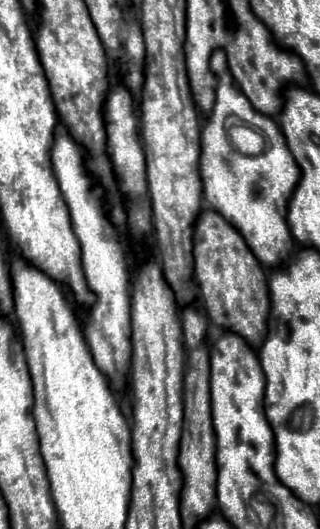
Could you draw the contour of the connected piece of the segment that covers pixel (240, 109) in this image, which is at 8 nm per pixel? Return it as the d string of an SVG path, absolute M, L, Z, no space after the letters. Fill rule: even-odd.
M222 48L212 52L210 70L218 78L218 84L216 84L214 108L206 118L206 124L200 136L202 140L200 176L204 184L204 198L246 238L246 244L250 246L254 256L266 268L274 268L278 266L278 262L282 262L282 258L286 258L286 254L290 254L290 250L294 250L292 234L286 226L286 202L290 200L290 194L298 184L300 170L286 146L286 138L278 128L278 124L270 116L252 108L250 100L234 82L228 70L226 52ZM230 114L260 128L262 134L266 134L268 138L268 144L270 144L268 150L262 152L260 156L238 154L224 130L224 120Z

